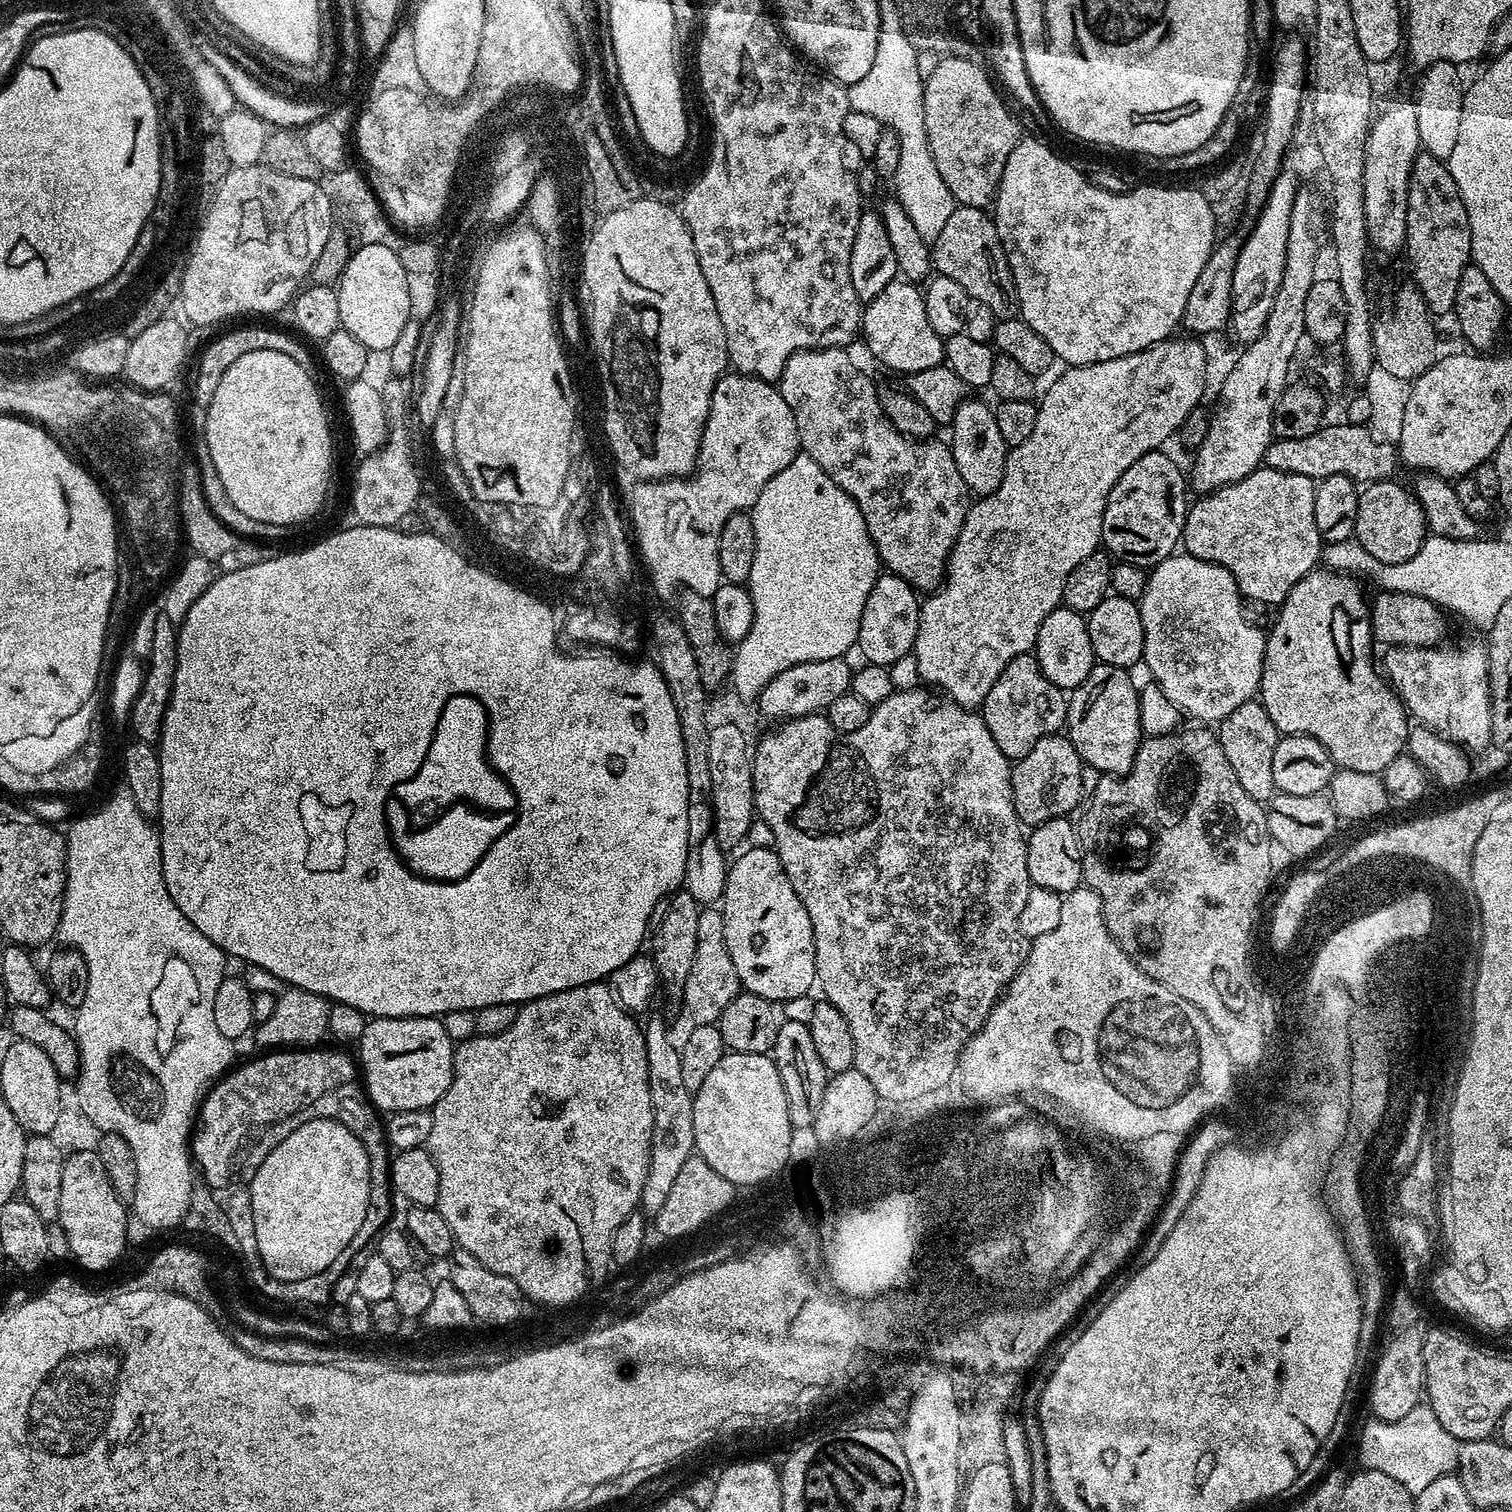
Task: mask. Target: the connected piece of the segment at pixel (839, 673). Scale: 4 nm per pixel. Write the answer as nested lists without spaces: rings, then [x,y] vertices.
[[[835,656],[829,660],[815,660],[814,662],[802,662],[795,664],[777,674],[773,680],[760,692],[758,703],[760,708],[768,716],[784,716],[780,718],[795,718],[798,716],[811,716],[823,713],[834,702],[834,698],[845,696],[852,686],[853,665],[847,664],[847,659]]]

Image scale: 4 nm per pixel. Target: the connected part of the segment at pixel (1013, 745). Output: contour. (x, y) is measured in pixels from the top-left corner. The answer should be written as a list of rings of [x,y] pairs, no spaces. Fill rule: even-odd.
[[[1025,654],[1008,663],[1006,670],[1000,675],[1000,681],[992,687],[992,693],[985,698],[982,715],[990,734],[994,734],[994,742],[998,742],[998,750],[1002,750],[1002,754],[1006,754],[1009,761],[1015,762],[1030,754],[1030,750],[1034,750],[1034,746],[1038,746],[1042,738],[1055,736],[1065,727],[1068,718],[1068,696],[1065,689],[1046,678],[1035,655]]]

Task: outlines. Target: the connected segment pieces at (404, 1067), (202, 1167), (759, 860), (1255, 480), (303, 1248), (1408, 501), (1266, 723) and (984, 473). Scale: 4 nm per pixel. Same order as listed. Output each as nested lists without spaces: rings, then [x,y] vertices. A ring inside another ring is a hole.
[[[378,1016],[369,1019],[358,1041],[359,1048],[358,1064],[362,1069],[362,1080],[364,1076],[364,1084],[368,1087],[368,1096],[377,1109],[385,1108],[385,1113],[431,1109],[433,1104],[440,1101],[442,1094],[446,1094],[452,1081],[454,1042],[446,1034],[443,1019],[435,1016]]]
[[[317,1046],[307,1050],[272,1050],[260,1054],[264,1056],[241,1068],[233,1067],[207,1089],[198,1108],[198,1127],[190,1140],[195,1167],[199,1175],[200,1172],[204,1175],[203,1183],[207,1187],[226,1187],[229,1183],[224,1180],[224,1176],[233,1179],[232,1159],[235,1158],[244,1135],[255,1124],[275,1124],[272,1116],[278,1117],[280,1121],[295,1117],[295,1112],[318,1103],[327,1092],[335,1093],[336,1080],[344,1080],[351,1085],[357,1079],[358,1068],[348,1068],[352,1056],[344,1060],[348,1055],[344,1050],[339,1056],[332,1056],[335,1050],[332,1046]],[[336,1060],[340,1060],[340,1068],[336,1068]],[[216,1176],[220,1176],[220,1180],[216,1180]]]
[[[771,847],[743,852],[739,853],[741,856],[736,861],[731,861],[722,904],[726,950],[730,950],[730,958],[734,958],[734,970],[738,970],[743,991],[753,992],[773,1002],[809,995],[817,983],[810,914],[806,914],[806,906],[802,906],[794,886],[790,886],[790,878]]]
[[[1261,466],[1246,478],[1228,484],[1216,492],[1201,495],[1191,505],[1186,521],[1187,555],[1197,556],[1211,564],[1221,564],[1236,580],[1241,597],[1257,600],[1260,604],[1279,606],[1290,590],[1322,560],[1322,533],[1314,520],[1316,484],[1311,476],[1279,472]]]
[[[297,1123],[251,1174],[248,1192],[253,1204],[257,1252],[273,1280],[316,1276],[338,1254],[348,1251],[368,1213],[372,1187],[368,1155],[347,1123]]]
[[[1395,479],[1369,483],[1361,491],[1358,510],[1354,517],[1356,533],[1354,539],[1363,546],[1373,561],[1378,563],[1402,563],[1420,552],[1429,535],[1428,517],[1423,503],[1415,491],[1395,484]]]
[[[1259,699],[1247,700],[1234,714],[1219,721],[1218,739],[1222,750],[1226,750],[1226,758],[1230,761],[1234,774],[1238,774],[1238,783],[1242,790],[1250,794],[1250,798],[1261,802],[1271,801],[1277,795],[1274,786],[1274,746],[1278,746],[1281,733],[1276,731],[1270,714],[1264,709]]]
[[[969,398],[961,404],[950,425],[952,440],[950,447],[952,457],[958,466],[958,474],[962,474],[962,482],[973,497],[983,498],[994,494],[998,486],[1002,486],[1004,473],[1008,470],[1010,449],[998,430],[995,411],[975,398]]]

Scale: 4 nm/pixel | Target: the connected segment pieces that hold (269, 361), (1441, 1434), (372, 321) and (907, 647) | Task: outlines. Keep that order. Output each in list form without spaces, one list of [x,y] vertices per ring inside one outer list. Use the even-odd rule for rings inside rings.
[[[250,350],[222,374],[222,382],[218,382],[218,390],[214,390],[214,398],[210,398],[208,407],[203,413],[204,416],[204,444],[206,454],[214,462],[214,470],[222,482],[222,486],[228,495],[228,501],[246,518],[254,518],[258,522],[269,526],[275,524],[300,524],[303,520],[308,520],[324,504],[324,495],[328,492],[328,479],[332,476],[332,428],[328,425],[328,412],[324,409],[324,400],[320,397],[320,392],[316,389],[316,384],[312,381],[313,373],[307,368],[298,366],[294,358],[286,354],[278,354],[278,350]]]
[[[1417,1406],[1398,1422],[1373,1419],[1371,1423],[1360,1432],[1360,1460],[1365,1469],[1385,1473],[1414,1496],[1435,1478],[1455,1471],[1458,1442],[1441,1426],[1431,1408]]]
[[[364,244],[355,249],[348,257],[348,265],[344,267],[338,281],[336,293],[338,294],[338,310],[343,331],[354,334],[358,342],[367,348],[369,353],[387,353],[398,341],[406,320],[410,318],[410,291],[407,284],[408,274],[399,261],[399,254],[395,247],[387,248],[384,244]]]
[[[881,574],[876,577],[874,586],[870,590],[870,594],[866,598],[866,606],[864,613],[860,619],[860,635],[858,637],[858,649],[865,657],[863,658],[870,664],[882,664],[891,666],[894,662],[898,662],[898,658],[909,655],[916,647],[916,635],[920,629],[920,609],[921,601],[918,599],[917,589],[911,584],[907,584],[901,576],[893,576],[891,574]]]

